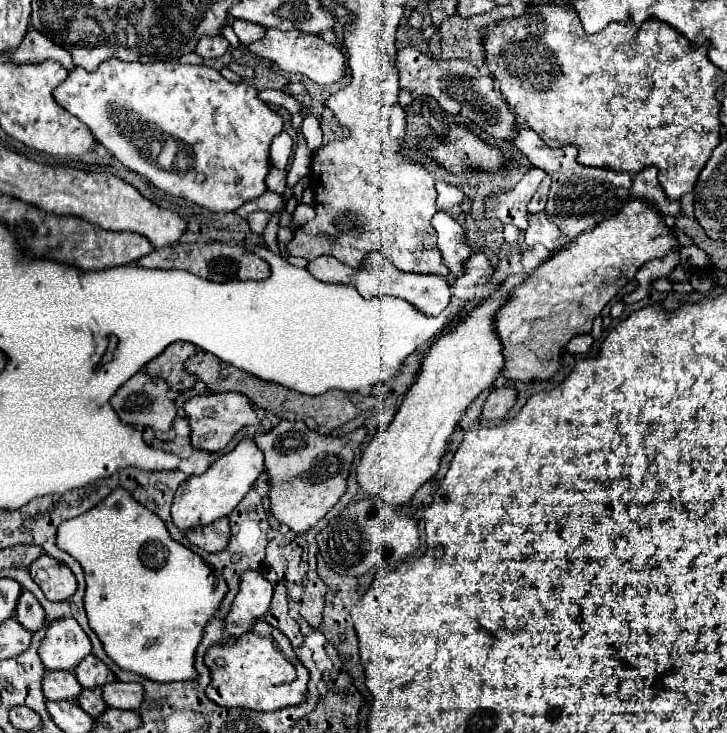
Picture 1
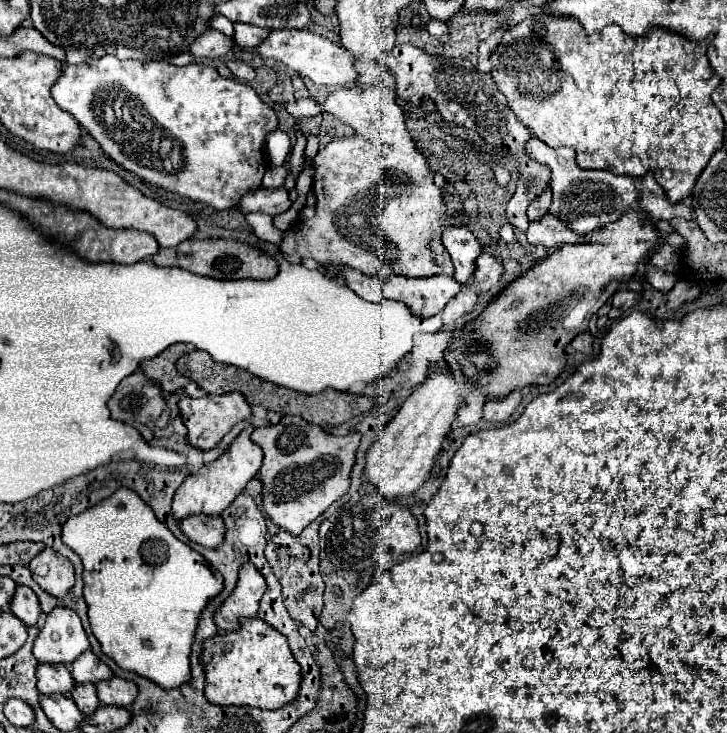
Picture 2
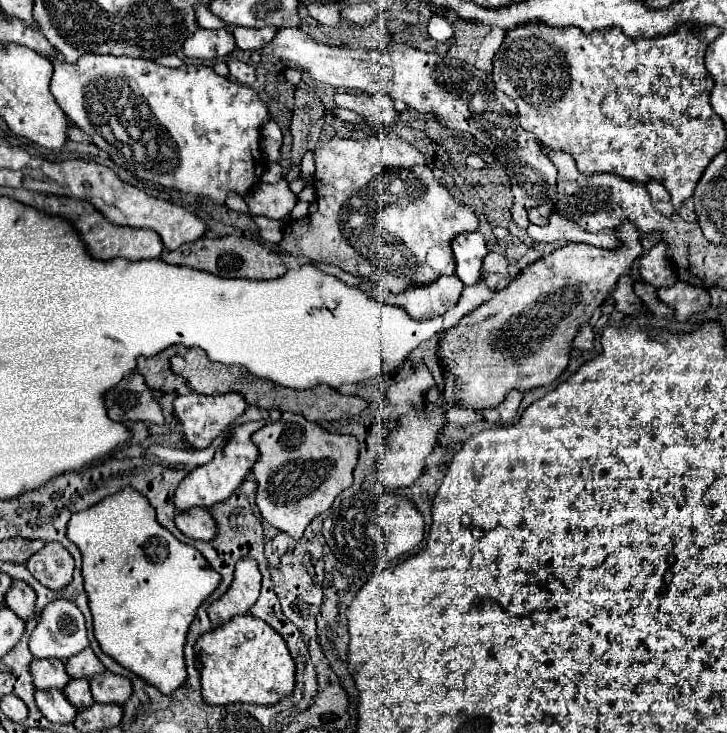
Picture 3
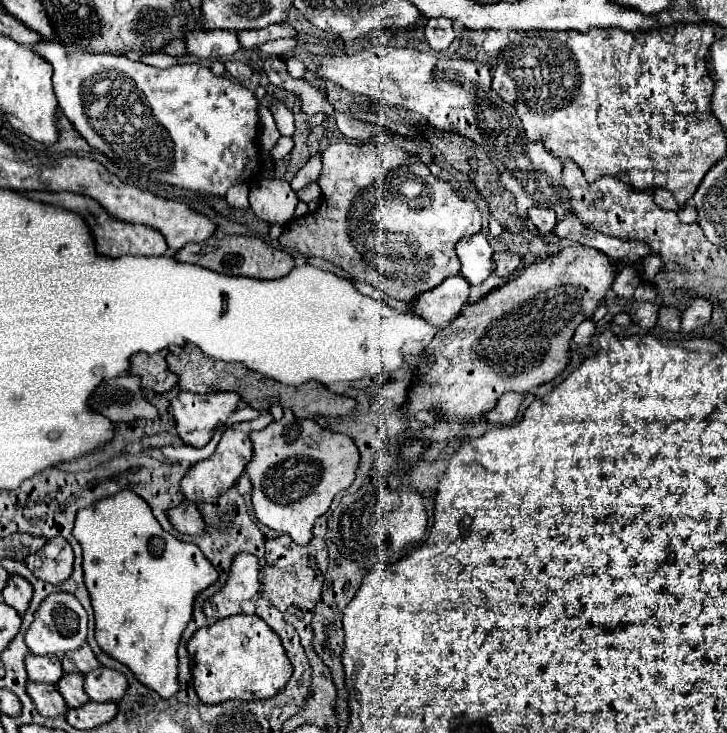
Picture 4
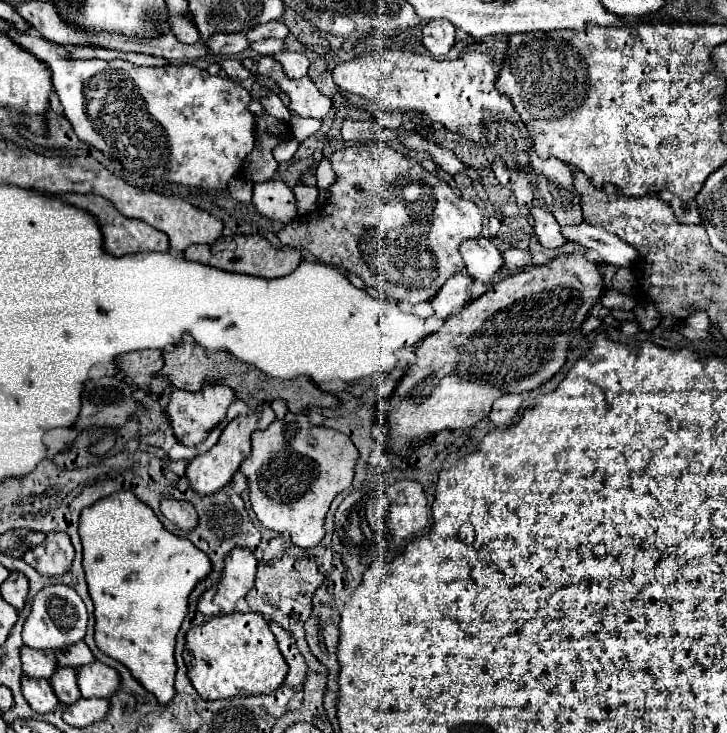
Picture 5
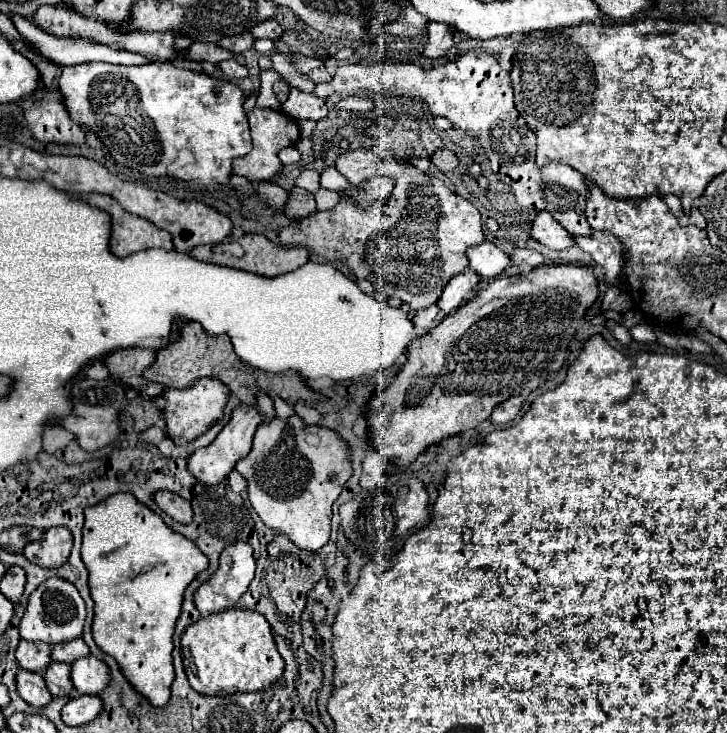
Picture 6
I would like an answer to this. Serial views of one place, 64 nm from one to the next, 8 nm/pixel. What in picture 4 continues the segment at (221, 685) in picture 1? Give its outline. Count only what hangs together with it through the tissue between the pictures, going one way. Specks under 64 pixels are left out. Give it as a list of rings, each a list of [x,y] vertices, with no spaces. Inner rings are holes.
[[[234,614],[194,632],[188,642],[192,654],[192,680],[202,702],[218,704],[224,700],[262,700],[272,698],[292,676],[278,634],[256,614]]]

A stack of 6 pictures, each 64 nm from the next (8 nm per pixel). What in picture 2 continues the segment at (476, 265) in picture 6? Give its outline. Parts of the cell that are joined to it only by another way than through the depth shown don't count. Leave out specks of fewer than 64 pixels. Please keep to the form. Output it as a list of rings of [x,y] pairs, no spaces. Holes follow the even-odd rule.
[[[452,226],[442,232],[442,242],[454,262],[454,278],[460,284],[470,282],[476,270],[476,258],[482,254],[480,240],[464,226]]]

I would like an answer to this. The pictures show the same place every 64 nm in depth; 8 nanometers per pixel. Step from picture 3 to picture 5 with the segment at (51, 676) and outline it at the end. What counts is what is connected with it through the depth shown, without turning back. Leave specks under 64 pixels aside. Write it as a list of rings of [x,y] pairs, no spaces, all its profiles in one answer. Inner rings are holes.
[[[22,646],[20,650],[22,670],[32,678],[50,678],[56,670],[56,652],[54,650],[32,650],[30,646]]]

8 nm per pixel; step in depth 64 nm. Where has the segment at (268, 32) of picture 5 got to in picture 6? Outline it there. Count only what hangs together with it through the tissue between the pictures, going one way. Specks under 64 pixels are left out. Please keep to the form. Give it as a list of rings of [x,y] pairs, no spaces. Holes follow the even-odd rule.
[[[264,20],[264,22],[260,22],[260,24],[256,24],[256,26],[252,28],[252,34],[254,34],[256,38],[276,40],[276,38],[280,38],[280,36],[284,34],[284,28],[282,28],[276,20]]]

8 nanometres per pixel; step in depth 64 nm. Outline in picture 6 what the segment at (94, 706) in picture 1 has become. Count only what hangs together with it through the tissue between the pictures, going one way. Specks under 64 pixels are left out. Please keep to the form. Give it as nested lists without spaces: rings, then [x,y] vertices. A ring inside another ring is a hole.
[[[50,662],[48,670],[44,670],[44,682],[52,696],[70,696],[72,692],[70,666],[60,662]]]

